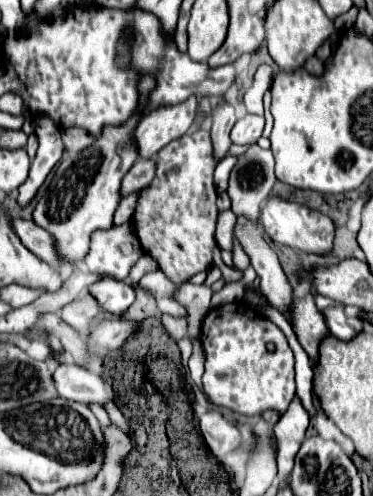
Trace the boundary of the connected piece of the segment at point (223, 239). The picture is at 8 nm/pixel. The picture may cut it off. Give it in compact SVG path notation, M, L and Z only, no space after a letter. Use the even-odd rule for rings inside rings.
M232 210L219 212L215 231L215 240L222 250L233 249L233 228L236 215Z

